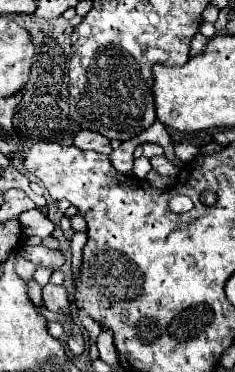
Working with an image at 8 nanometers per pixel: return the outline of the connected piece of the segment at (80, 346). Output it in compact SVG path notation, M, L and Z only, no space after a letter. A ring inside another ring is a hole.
M74 335L68 339L68 349L72 351L72 355L82 355L86 351L86 339L82 335Z

